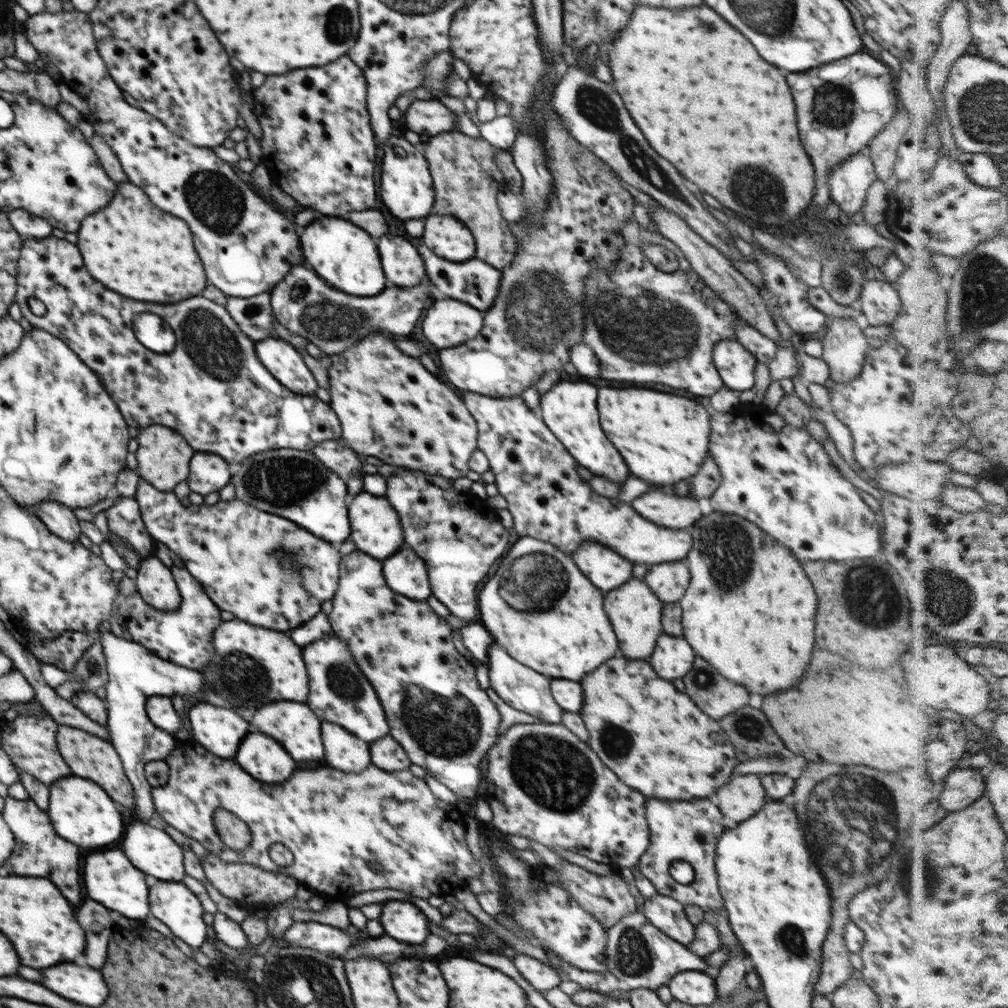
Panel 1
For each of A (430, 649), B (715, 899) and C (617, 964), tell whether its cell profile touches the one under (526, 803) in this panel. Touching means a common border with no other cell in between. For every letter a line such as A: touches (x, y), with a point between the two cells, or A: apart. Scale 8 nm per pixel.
A: touches (490, 747)
B: touches (648, 832)
C: apart

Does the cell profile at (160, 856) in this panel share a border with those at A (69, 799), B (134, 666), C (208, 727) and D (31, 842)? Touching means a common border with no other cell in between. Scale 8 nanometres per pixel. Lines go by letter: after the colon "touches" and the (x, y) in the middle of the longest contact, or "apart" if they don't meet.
A: touches (122, 834)
B: touches (144, 822)
C: apart
D: apart

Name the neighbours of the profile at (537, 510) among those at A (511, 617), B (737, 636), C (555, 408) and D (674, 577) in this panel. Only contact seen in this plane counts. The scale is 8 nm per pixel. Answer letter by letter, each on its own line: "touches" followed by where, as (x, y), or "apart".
A: touches (546, 542)
B: touches (691, 545)
C: touches (558, 439)
D: touches (665, 562)

